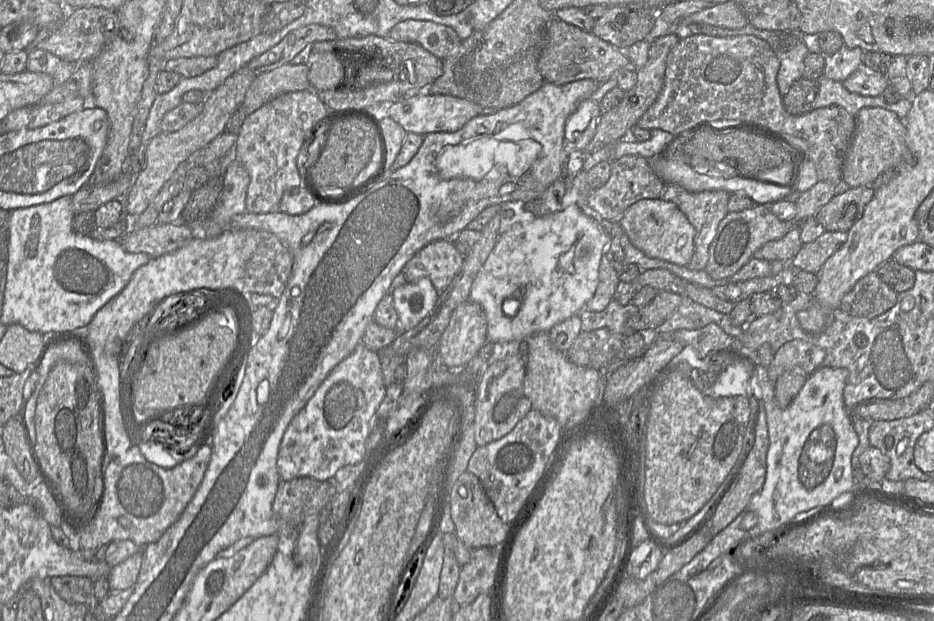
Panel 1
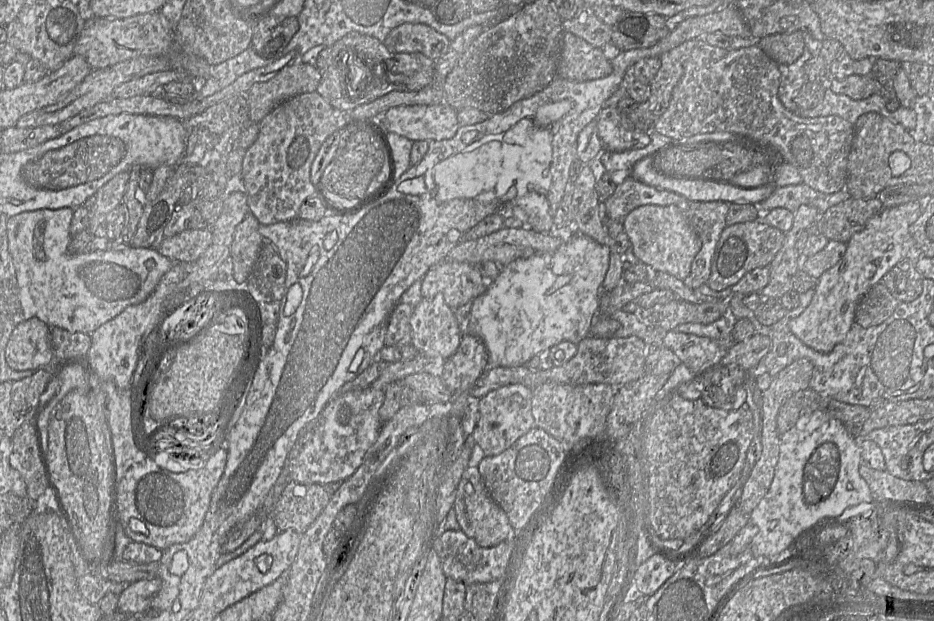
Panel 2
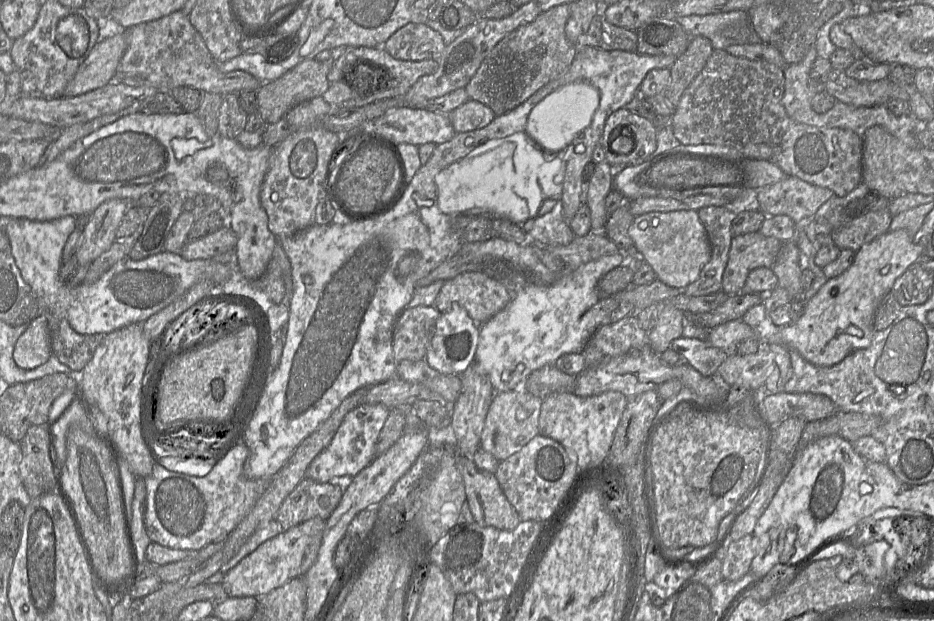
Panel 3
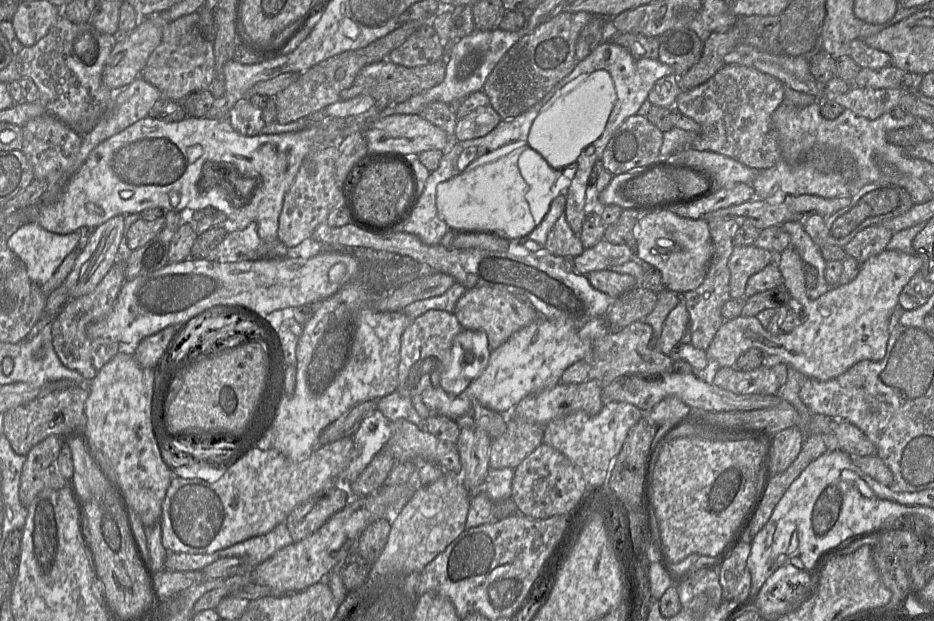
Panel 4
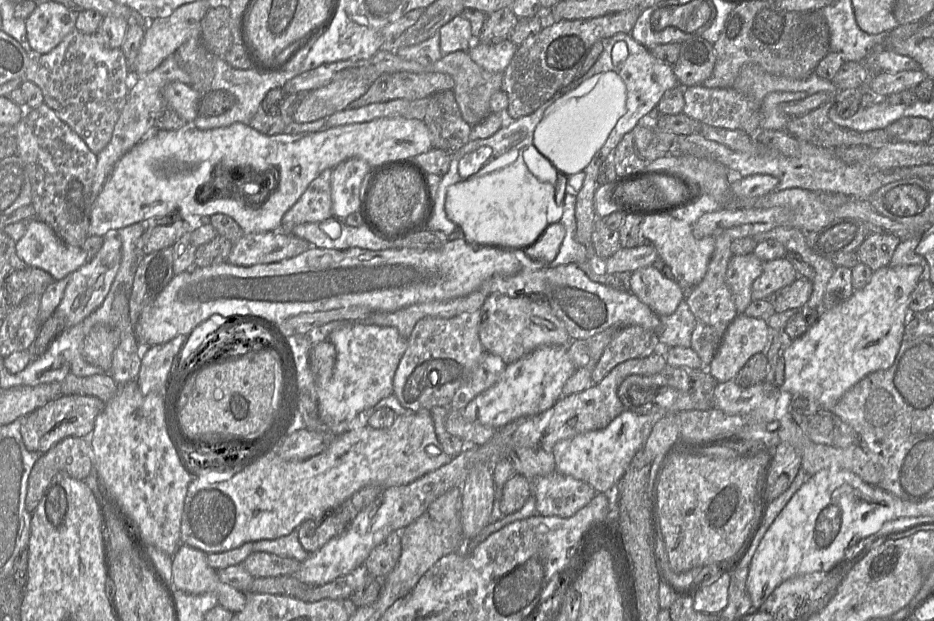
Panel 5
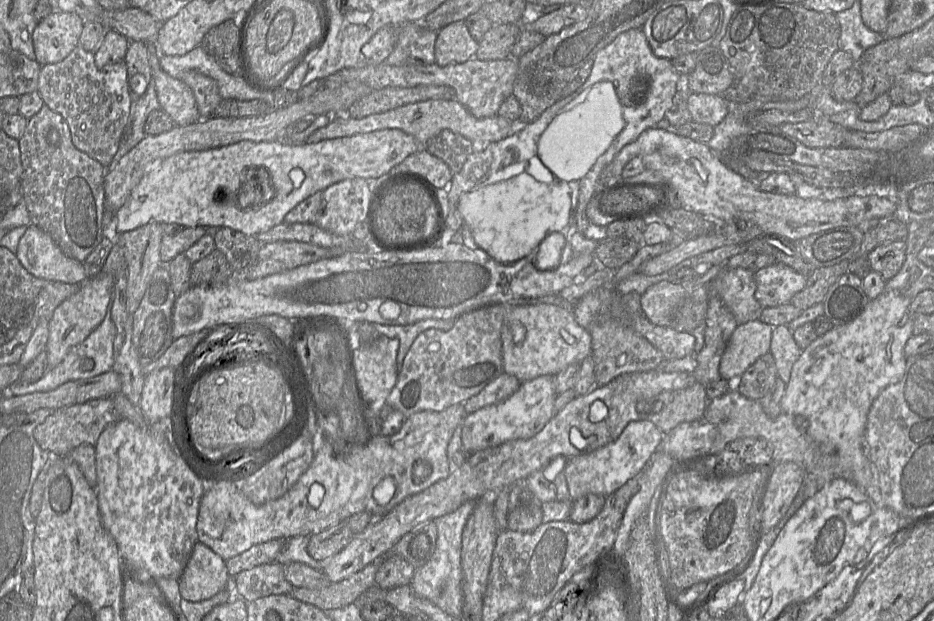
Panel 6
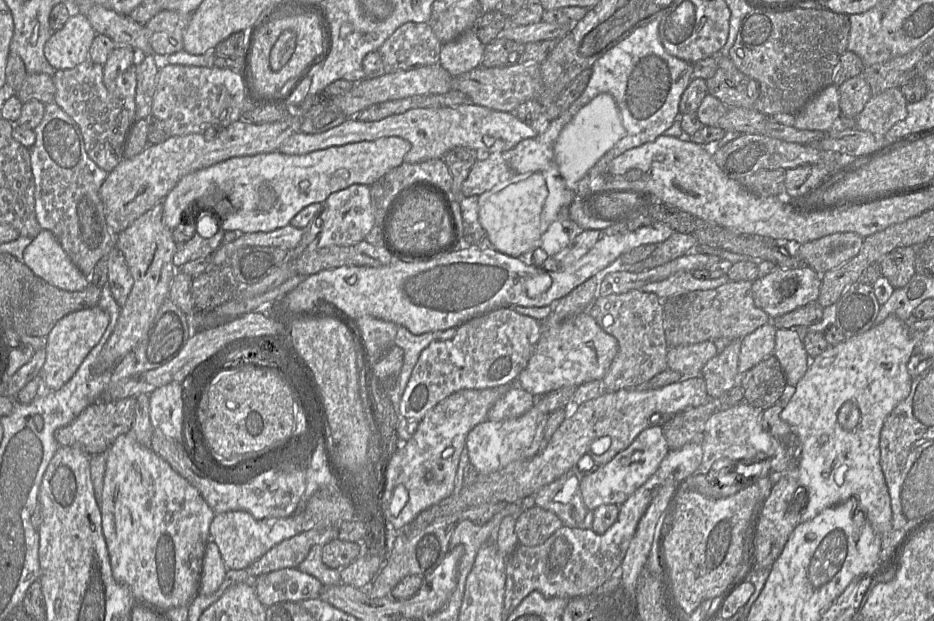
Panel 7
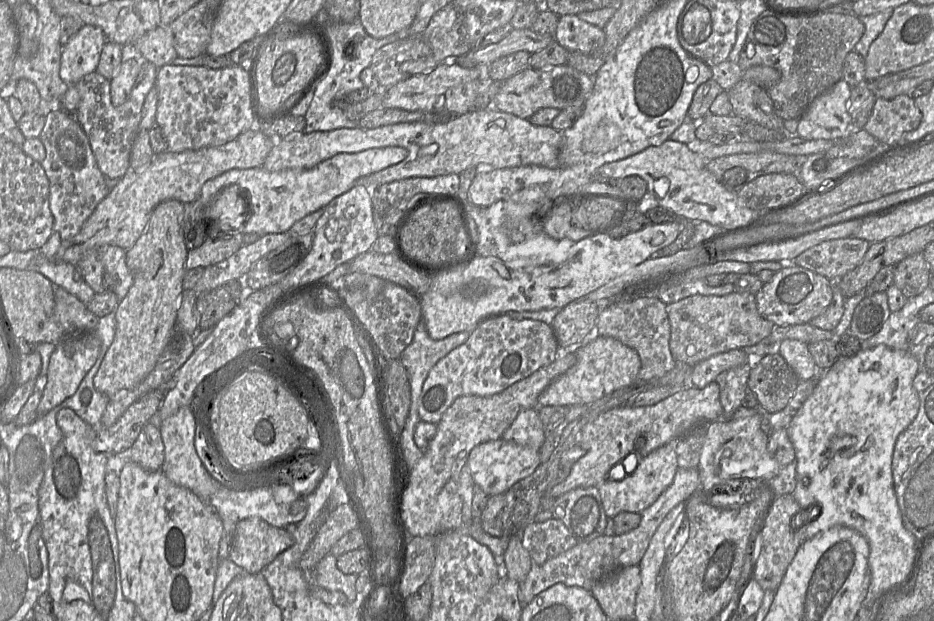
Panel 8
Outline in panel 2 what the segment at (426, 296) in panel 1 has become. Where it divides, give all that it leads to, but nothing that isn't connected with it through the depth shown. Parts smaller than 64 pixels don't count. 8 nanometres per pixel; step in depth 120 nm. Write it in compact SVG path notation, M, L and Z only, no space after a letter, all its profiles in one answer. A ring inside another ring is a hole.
M442 293L432 299L423 298L414 307L410 325L411 344L428 359L445 361L456 352L464 334L455 310L448 306Z

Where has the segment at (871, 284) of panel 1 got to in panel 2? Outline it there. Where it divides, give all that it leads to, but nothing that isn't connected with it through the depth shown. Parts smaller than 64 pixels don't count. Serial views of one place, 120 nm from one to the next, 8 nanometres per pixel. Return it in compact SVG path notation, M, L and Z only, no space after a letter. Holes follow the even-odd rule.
M882 282L872 286L859 300L855 322L864 328L877 326L888 319L900 303Z

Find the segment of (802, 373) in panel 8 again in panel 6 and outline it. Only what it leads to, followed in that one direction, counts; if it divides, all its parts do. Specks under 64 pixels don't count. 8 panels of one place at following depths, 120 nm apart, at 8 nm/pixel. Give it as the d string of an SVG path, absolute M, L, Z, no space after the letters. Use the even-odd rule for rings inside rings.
M787 325L773 327L769 352L775 360L778 377L785 385L790 381L792 367L802 351L794 340L793 331Z

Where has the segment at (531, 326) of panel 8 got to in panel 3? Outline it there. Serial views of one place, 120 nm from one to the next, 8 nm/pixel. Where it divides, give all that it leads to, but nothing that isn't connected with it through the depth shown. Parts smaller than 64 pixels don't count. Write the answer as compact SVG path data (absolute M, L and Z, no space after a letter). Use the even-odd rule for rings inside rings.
M434 306L407 307L400 313L393 333L393 354L396 363L402 360L425 360L440 315Z

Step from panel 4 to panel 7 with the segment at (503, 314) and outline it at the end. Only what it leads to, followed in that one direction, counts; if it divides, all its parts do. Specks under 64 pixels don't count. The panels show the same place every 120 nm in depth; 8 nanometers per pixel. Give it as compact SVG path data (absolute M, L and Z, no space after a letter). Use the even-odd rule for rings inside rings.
M581 313L564 321L562 324L553 325L550 322L541 323L541 335L535 350L524 370L519 374L516 382L534 397L541 397L552 390L564 386L576 386L601 380L618 352L617 340L606 333L588 313Z

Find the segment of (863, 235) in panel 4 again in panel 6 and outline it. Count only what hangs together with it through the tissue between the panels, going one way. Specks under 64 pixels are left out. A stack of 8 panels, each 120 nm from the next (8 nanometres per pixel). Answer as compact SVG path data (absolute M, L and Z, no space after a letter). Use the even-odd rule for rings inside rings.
M904 240L888 242L877 246L867 256L872 270L888 281L903 266L906 258L906 243Z

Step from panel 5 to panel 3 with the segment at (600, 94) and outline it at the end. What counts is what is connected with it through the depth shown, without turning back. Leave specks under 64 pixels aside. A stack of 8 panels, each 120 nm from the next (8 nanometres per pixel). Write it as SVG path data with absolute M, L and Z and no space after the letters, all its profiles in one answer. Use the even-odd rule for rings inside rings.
M577 81L565 85L539 102L531 111L526 125L527 135L544 151L559 153L587 128L599 107L600 94L588 82Z

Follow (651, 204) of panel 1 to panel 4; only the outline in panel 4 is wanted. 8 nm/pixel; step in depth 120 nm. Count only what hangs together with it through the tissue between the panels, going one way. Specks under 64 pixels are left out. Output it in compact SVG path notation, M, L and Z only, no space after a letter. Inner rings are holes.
M666 209L646 213L638 221L635 254L660 271L669 291L686 293L696 289L707 274L713 253L711 233L704 218L684 218Z

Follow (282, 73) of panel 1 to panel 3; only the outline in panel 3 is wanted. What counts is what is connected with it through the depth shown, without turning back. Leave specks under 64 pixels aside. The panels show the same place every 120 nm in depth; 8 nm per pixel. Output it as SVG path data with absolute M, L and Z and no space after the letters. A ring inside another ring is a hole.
M332 58L320 62L315 59L305 60L279 79L264 83L256 91L258 112L266 124L272 124L284 118L286 113L296 105L323 96L330 82L328 73L332 67Z

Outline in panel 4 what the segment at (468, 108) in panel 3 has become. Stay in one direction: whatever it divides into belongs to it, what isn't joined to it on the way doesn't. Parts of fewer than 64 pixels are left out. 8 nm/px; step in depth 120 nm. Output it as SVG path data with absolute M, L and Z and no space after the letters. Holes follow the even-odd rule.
M482 106L458 118L455 139L471 140L487 135L501 121L499 114L490 106Z

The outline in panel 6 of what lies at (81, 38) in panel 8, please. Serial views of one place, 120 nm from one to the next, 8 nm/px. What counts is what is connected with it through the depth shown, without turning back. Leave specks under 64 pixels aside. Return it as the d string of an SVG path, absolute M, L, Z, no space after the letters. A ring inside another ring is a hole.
M53 10L38 22L32 35L36 61L40 65L63 61L79 45L83 26L84 21L78 15Z

